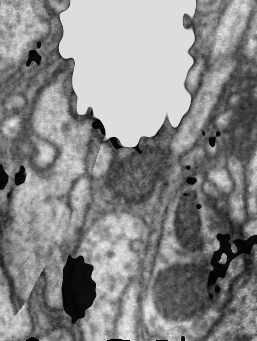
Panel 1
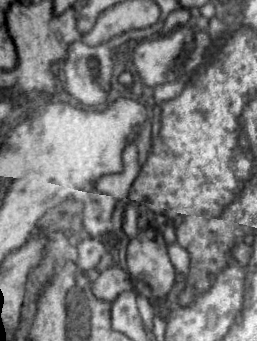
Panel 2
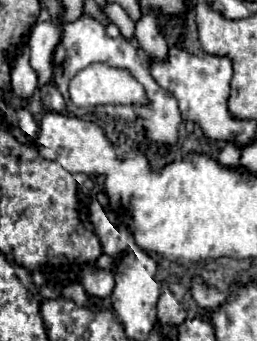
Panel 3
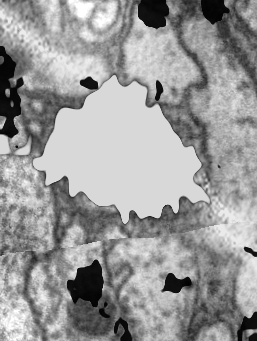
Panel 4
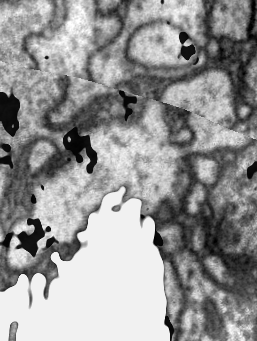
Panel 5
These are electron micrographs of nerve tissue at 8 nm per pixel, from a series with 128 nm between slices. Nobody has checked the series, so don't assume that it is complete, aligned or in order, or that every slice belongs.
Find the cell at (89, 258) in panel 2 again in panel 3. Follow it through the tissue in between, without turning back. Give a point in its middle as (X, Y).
(209, 300)

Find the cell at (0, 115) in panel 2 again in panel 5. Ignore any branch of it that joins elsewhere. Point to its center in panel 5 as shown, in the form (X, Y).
(42, 153)

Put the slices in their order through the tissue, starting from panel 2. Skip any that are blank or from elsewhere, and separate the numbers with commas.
2, 3, 5, 1, 4

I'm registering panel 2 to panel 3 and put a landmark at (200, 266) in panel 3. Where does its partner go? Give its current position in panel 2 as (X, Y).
(105, 207)

